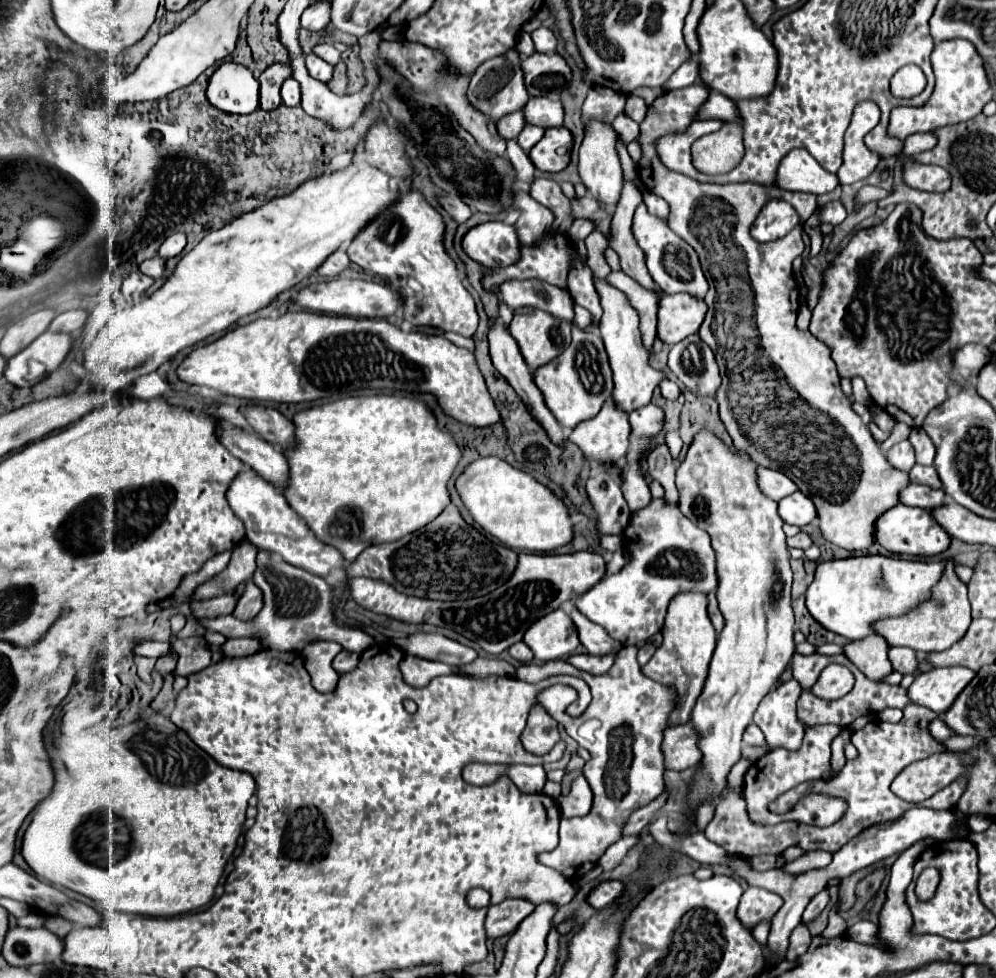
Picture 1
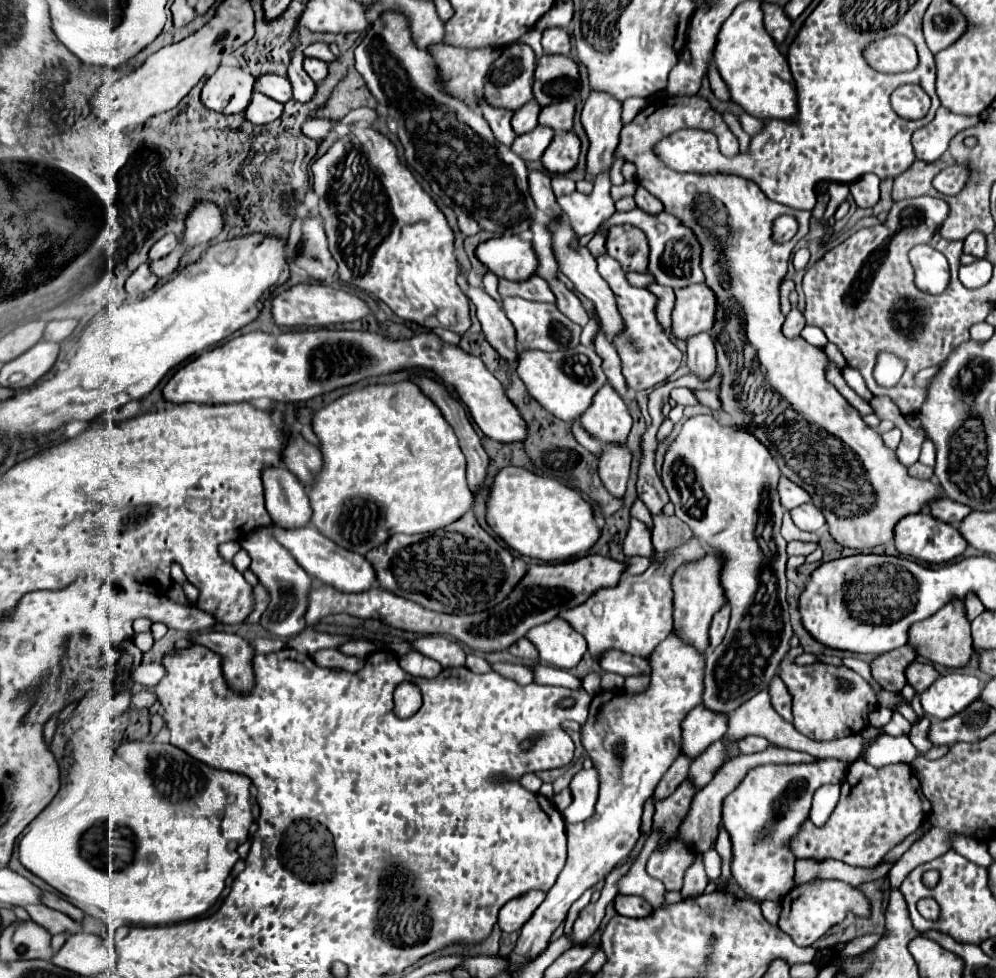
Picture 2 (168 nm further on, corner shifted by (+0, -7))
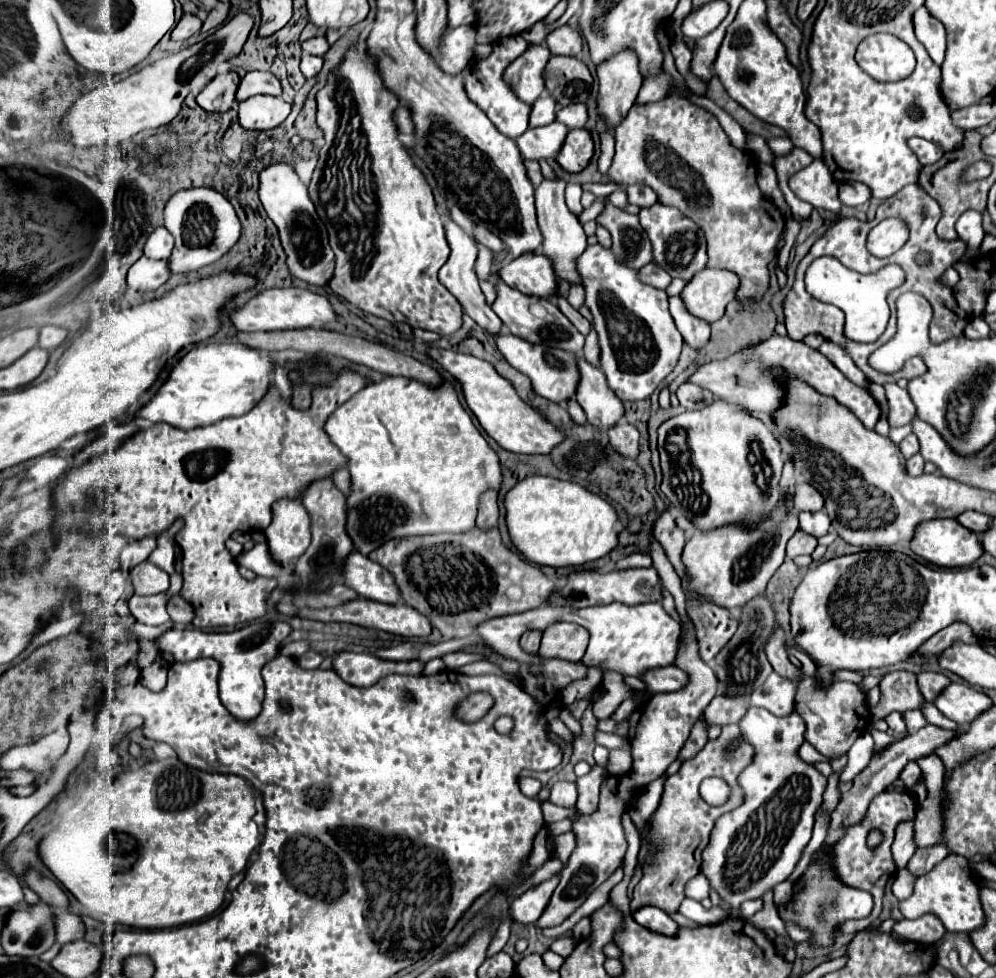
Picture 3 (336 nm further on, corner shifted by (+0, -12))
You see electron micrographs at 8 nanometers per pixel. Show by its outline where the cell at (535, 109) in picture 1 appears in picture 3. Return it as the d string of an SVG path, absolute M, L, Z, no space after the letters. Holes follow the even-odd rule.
M573 103L571 107L563 107L559 113L557 113L557 121L565 123L569 129L577 129L577 127L583 127L587 123L587 105L583 103Z

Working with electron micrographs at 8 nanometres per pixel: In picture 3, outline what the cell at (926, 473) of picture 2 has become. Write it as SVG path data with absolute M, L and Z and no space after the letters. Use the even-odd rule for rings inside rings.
M917 453L917 455L913 455L911 459L907 459L907 473L909 475L913 475L913 477L917 477L917 475L921 475L923 473L923 457Z

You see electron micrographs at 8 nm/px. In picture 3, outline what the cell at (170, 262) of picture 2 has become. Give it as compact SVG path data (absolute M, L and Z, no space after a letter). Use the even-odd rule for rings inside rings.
M211 187L181 189L165 203L165 227L175 237L171 273L187 273L219 261L241 237L241 221L229 199Z

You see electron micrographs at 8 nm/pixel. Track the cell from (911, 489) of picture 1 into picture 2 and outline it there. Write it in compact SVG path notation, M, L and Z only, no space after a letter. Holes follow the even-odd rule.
M949 498L931 500L931 502L927 504L927 508L929 508L929 514L931 514L933 518L943 520L943 522L953 524L953 526L957 526L957 524L971 512L969 506L959 504L959 502L953 502L953 500L949 500Z

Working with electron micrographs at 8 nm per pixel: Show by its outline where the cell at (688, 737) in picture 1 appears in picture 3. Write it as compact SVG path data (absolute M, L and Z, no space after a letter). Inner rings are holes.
M717 695L705 709L705 719L707 725L729 725L729 723L739 723L739 719L747 713L749 701L747 697L733 697L733 695Z

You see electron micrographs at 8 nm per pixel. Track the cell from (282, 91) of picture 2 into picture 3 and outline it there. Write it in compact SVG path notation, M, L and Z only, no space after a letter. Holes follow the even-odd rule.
M251 71L245 77L241 77L241 83L237 87L237 101L245 101L253 95L281 95L281 85L275 75Z

